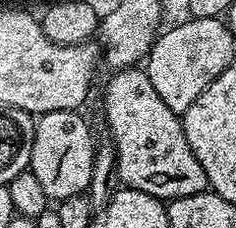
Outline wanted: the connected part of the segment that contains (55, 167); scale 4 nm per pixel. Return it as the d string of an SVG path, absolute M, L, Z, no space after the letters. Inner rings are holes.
M56 109L52 113L37 116L28 170L36 173L40 186L51 201L61 201L89 192L94 172L96 138L82 114L81 110Z

